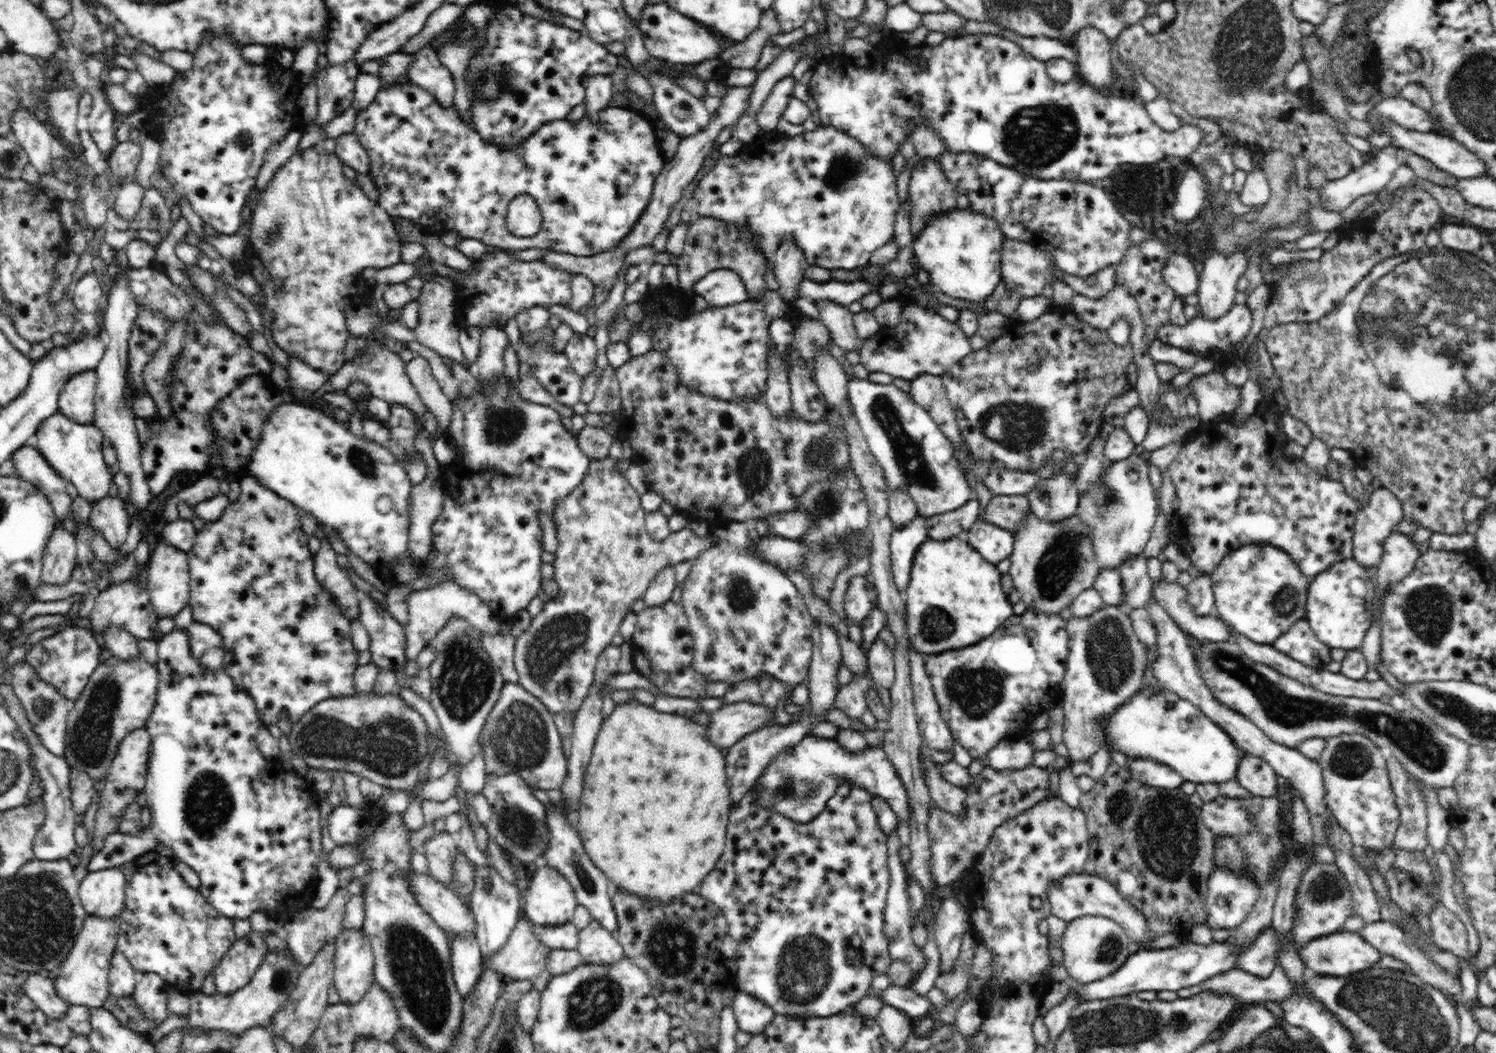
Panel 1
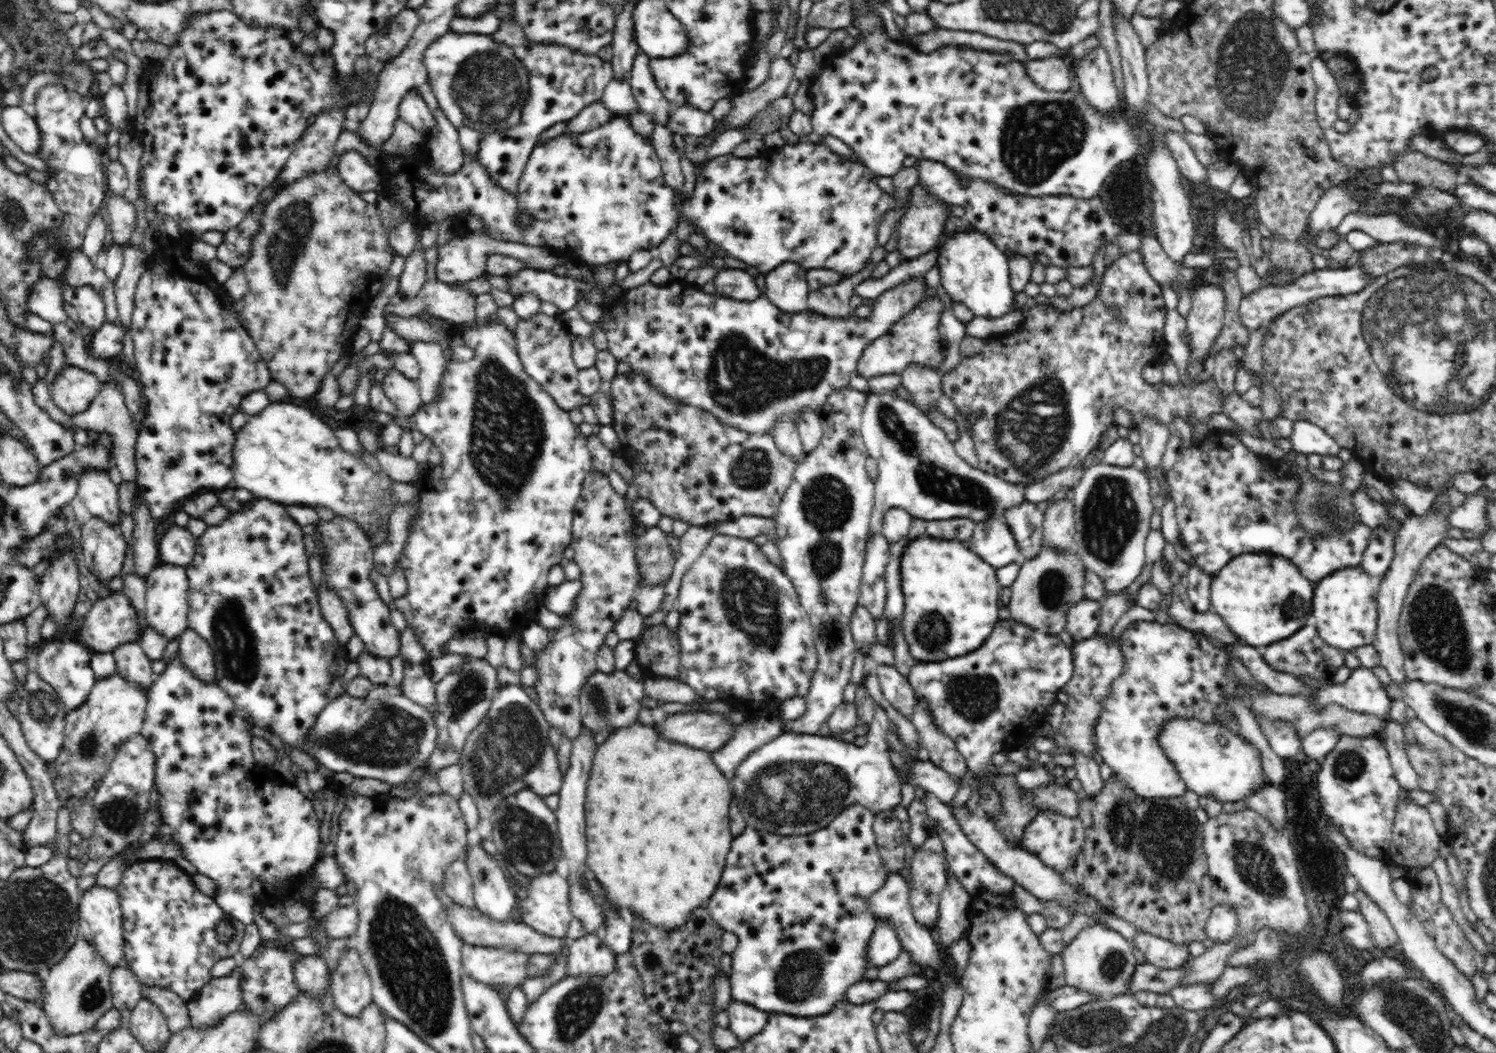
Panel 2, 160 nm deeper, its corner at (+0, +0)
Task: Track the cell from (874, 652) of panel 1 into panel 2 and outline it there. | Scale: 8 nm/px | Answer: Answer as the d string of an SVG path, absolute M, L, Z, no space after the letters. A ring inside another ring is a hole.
M880 665L876 672L884 698L894 710L910 719L916 708L917 698L909 680L898 672L895 667Z

